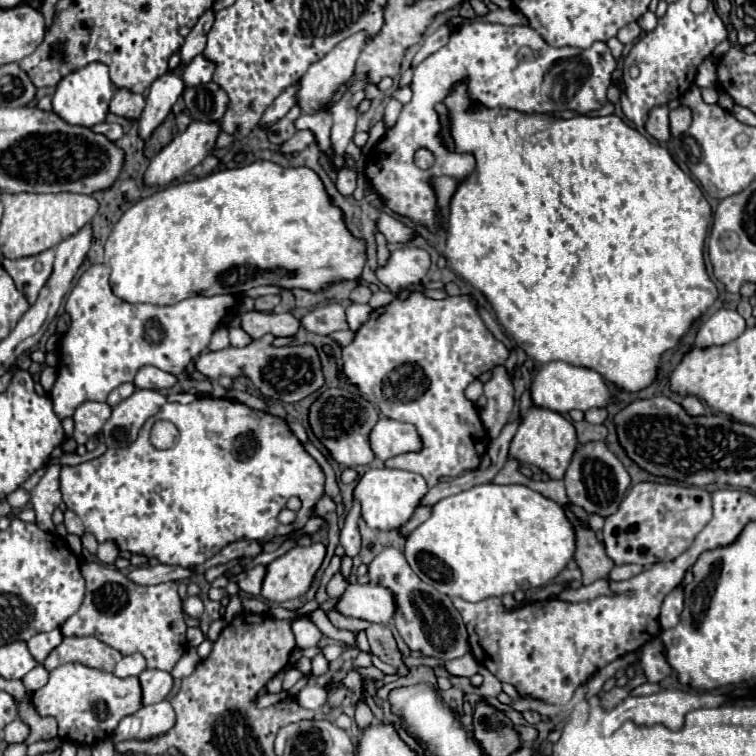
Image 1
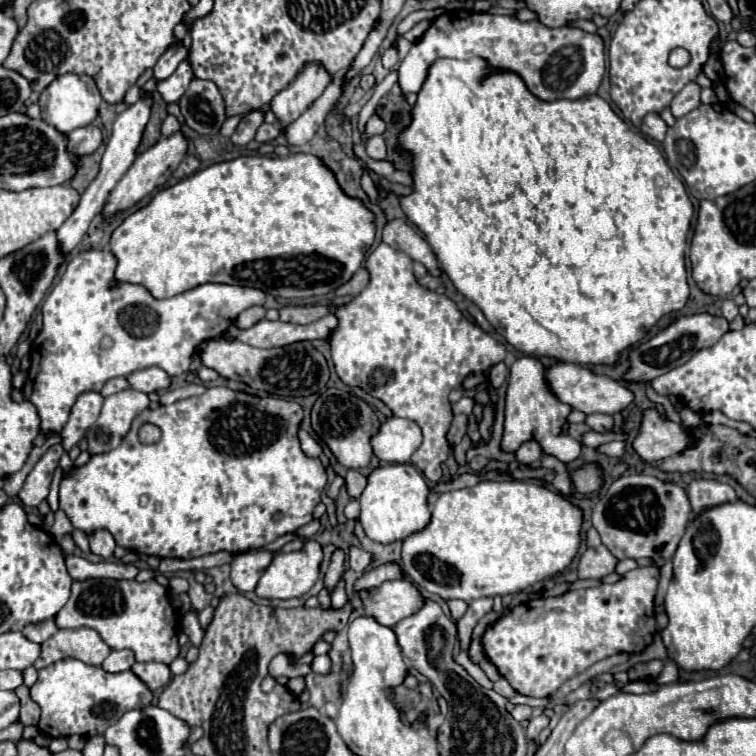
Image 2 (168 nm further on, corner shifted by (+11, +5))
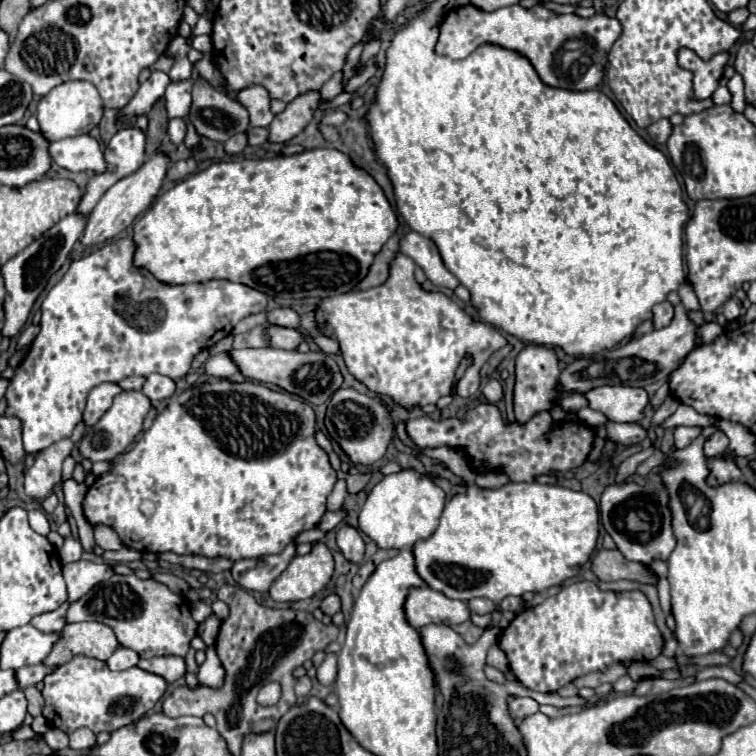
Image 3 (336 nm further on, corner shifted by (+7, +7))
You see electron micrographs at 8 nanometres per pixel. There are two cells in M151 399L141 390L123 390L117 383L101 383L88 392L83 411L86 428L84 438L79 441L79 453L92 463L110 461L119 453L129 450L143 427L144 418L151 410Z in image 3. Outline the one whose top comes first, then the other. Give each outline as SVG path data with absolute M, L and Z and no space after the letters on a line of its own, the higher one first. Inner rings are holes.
M101 383L88 392L83 411L83 422L87 427L95 425L112 406L114 396L123 391L117 383Z
M123 390L114 396L112 406L102 415L102 418L93 426L86 428L84 438L79 441L79 453L88 458L92 463L97 461L110 461L119 453L129 450L129 446L135 442L138 433L143 427L144 418L151 410L151 399L148 399L141 390Z

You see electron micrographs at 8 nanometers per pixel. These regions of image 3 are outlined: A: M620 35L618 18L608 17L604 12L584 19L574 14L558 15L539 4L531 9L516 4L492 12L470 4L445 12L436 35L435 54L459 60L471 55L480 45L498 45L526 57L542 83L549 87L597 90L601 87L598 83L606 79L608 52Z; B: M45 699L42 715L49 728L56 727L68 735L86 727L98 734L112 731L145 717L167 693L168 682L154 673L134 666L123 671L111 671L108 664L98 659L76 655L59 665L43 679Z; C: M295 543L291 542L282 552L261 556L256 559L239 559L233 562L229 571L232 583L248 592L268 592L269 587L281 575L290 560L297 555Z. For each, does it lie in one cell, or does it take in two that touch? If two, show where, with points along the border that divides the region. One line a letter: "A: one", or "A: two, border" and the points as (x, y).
A: one
B: one
C: one

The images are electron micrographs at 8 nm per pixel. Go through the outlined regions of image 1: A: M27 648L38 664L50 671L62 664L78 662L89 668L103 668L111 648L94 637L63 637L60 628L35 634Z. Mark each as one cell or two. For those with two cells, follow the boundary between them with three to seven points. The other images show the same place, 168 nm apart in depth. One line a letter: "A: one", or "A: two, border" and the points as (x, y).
A: two, border (64, 637), (44, 658), (43, 662)

